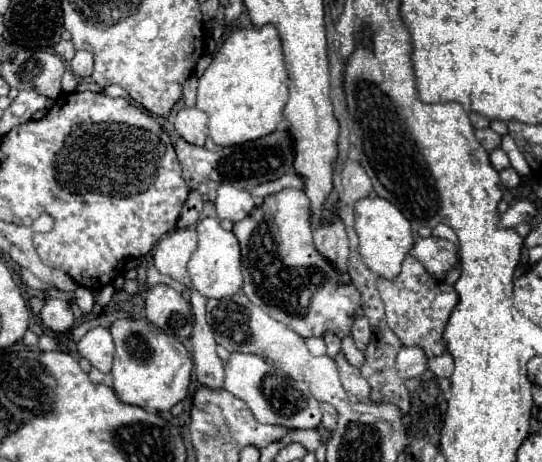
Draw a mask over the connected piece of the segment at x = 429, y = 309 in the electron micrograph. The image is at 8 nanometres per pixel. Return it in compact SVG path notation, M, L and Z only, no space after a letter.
M406 256L402 262L402 272L394 280L378 278L378 292L382 296L386 308L386 320L392 332L400 338L404 346L420 346L424 348L428 358L436 358L446 350L444 328L446 322L458 304L458 292L452 284L438 280L426 272L422 262L414 256Z

